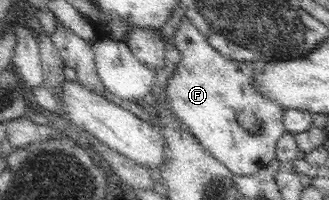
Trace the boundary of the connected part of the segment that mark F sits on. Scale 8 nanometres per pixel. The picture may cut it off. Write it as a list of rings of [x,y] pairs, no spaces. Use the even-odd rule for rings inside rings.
[[[183,16],[181,20],[174,36],[168,39],[180,51],[181,58],[165,87],[167,108],[188,127],[188,131],[198,139],[198,143],[214,158],[224,163],[230,172],[239,177],[252,176],[261,168],[267,167],[275,158],[278,139],[286,133],[282,125],[284,109],[269,98],[262,96],[253,85],[253,72],[256,71],[256,64],[222,57],[218,51],[210,47],[206,38],[188,17]],[[241,111],[245,115],[254,115],[262,123],[258,134],[248,133],[238,124],[236,113]]]

